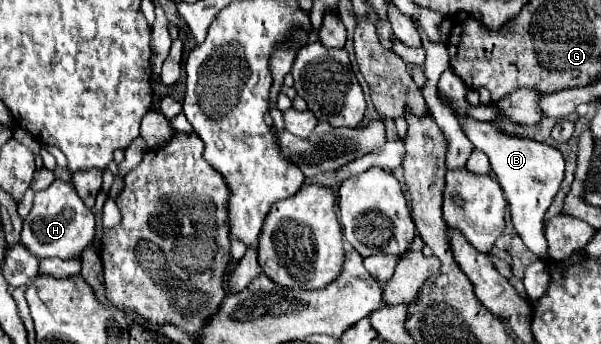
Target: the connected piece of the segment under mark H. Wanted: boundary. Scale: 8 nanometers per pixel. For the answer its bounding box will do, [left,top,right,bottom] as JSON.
[21,180,95,260]

